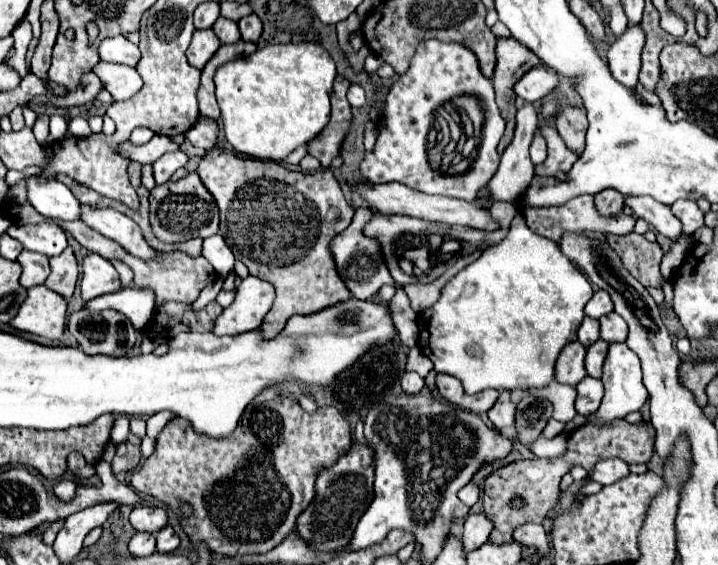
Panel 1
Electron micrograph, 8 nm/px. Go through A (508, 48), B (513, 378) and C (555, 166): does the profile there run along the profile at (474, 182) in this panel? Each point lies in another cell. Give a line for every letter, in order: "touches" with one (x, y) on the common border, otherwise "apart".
A: touches (500, 114)
B: apart
C: apart

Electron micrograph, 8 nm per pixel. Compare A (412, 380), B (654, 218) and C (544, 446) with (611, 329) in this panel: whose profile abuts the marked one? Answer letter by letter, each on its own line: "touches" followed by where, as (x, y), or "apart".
A: apart
B: apart
C: apart

